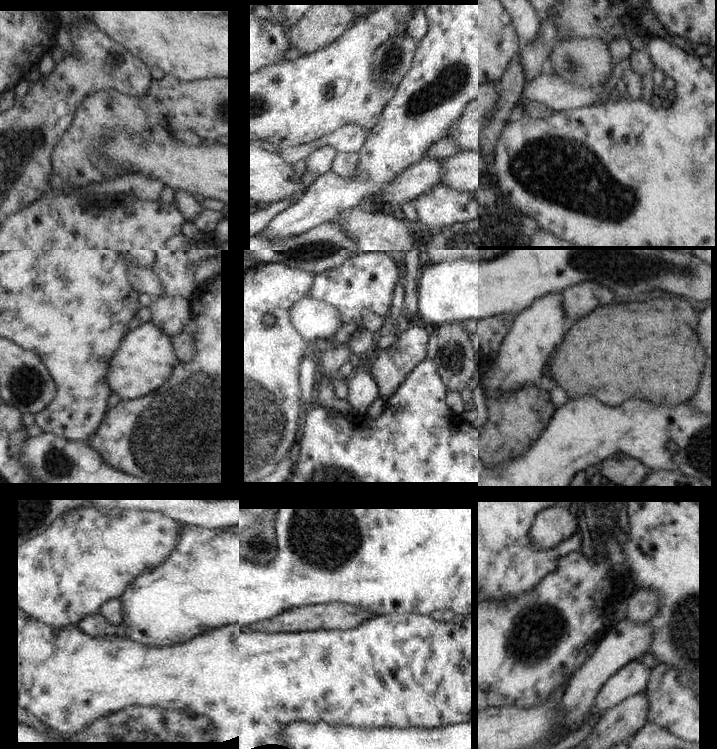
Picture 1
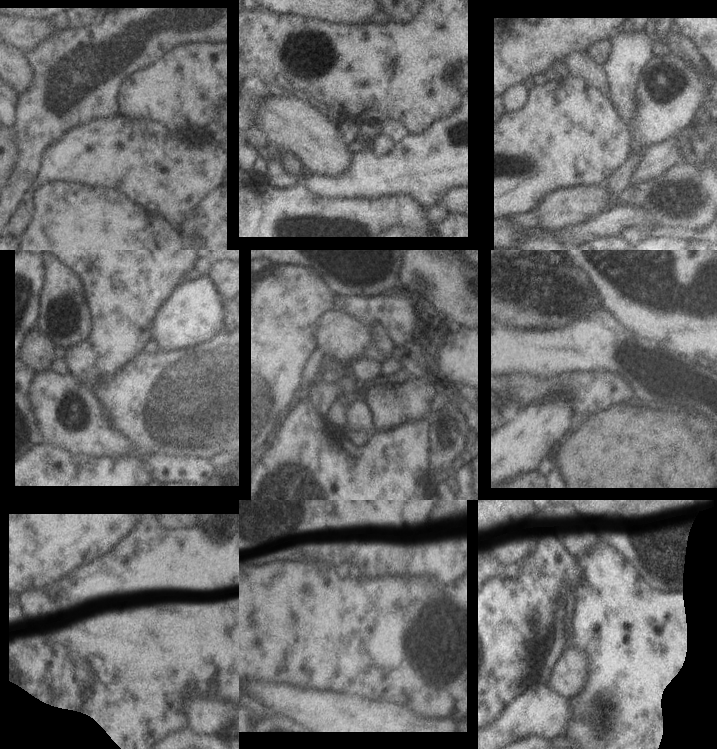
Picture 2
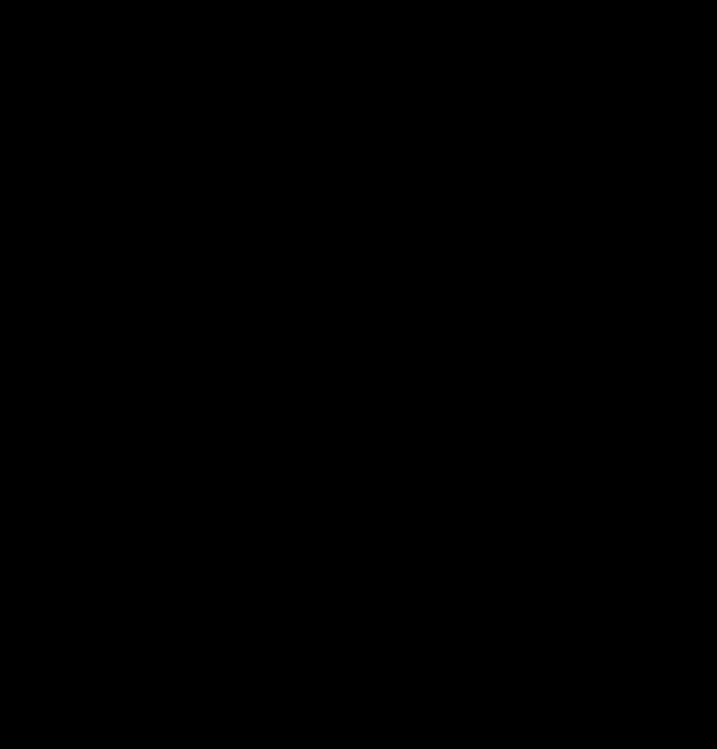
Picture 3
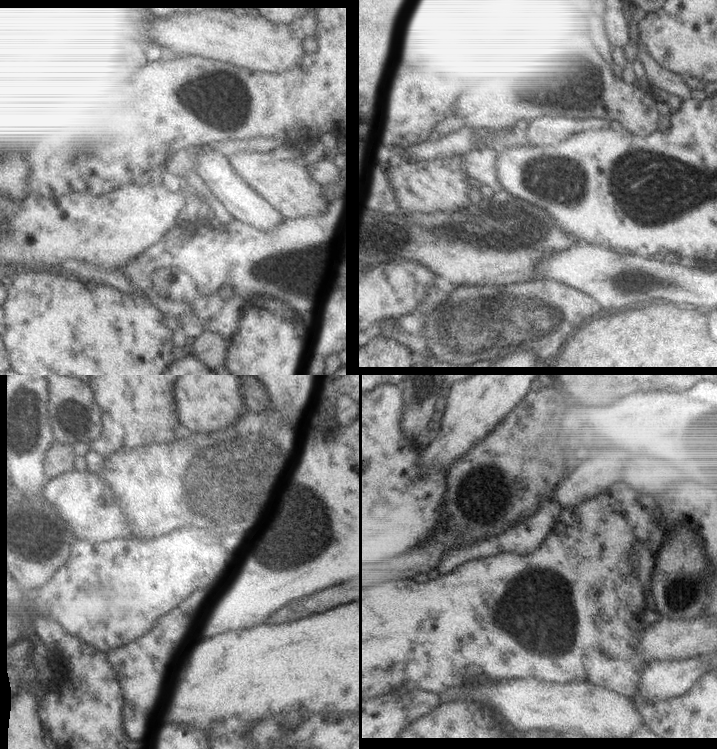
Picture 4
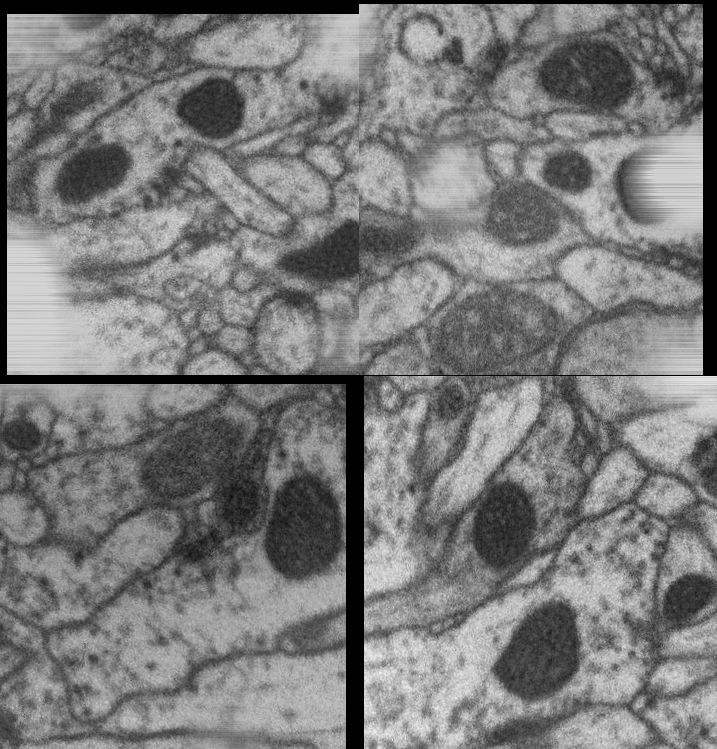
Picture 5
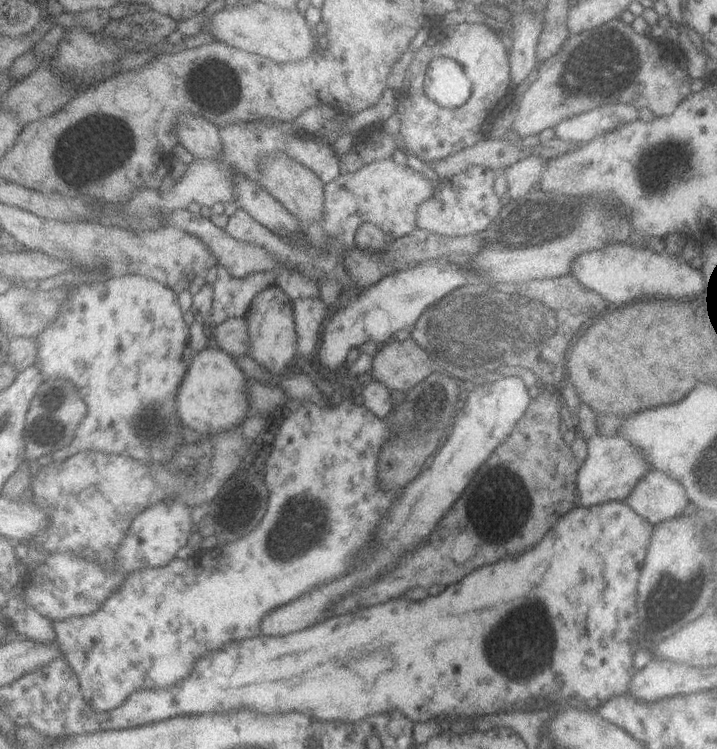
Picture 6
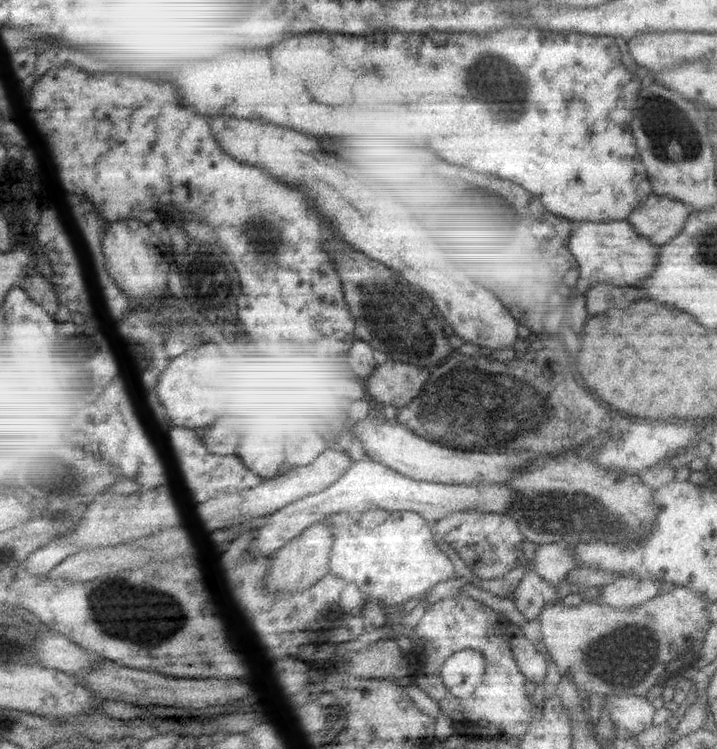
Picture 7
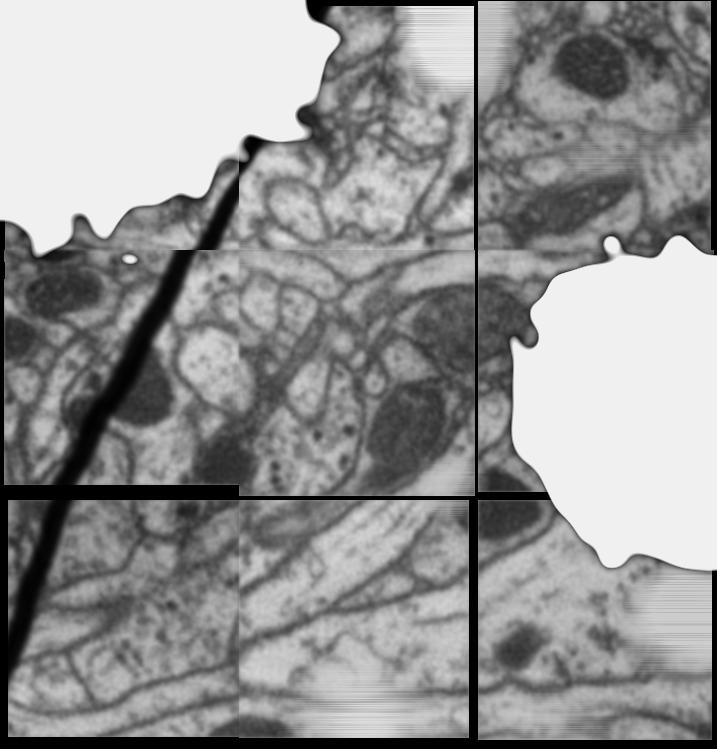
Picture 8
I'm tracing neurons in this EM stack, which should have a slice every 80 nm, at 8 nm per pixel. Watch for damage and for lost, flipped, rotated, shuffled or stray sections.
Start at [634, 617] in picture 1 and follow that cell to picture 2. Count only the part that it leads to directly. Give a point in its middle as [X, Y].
[568, 675]

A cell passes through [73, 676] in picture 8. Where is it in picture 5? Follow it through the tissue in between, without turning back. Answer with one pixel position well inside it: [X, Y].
[520, 662]

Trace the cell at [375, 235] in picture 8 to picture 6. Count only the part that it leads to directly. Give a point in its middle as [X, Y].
[387, 195]

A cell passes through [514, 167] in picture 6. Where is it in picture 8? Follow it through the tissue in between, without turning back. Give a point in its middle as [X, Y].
[547, 172]

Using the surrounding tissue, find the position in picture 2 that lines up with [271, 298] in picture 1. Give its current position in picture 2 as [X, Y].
[296, 300]

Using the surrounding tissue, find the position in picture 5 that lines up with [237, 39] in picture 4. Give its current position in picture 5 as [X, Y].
[229, 44]

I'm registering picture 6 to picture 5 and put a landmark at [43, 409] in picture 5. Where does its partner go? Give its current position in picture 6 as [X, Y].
[68, 403]

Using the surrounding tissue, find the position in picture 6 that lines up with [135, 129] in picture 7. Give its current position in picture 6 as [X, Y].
[173, 644]

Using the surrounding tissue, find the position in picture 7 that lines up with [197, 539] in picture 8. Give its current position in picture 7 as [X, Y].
[167, 214]

